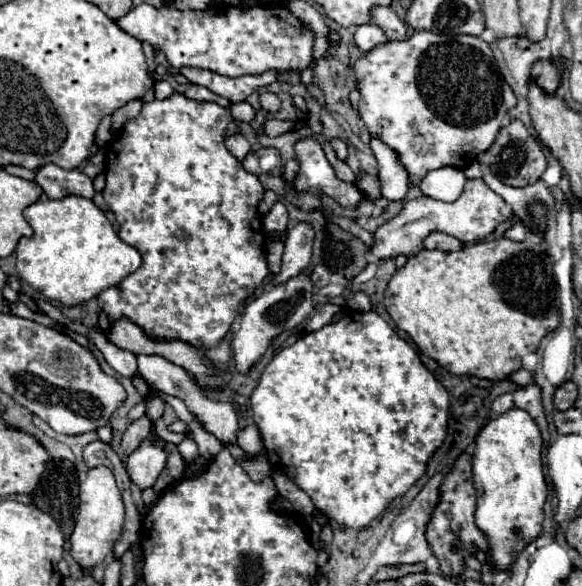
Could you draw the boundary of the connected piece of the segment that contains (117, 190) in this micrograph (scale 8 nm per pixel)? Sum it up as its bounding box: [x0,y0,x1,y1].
[97,93,269,349]

